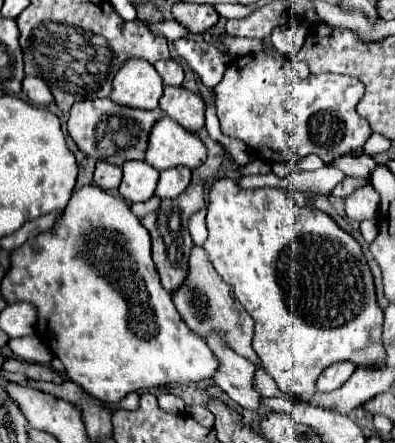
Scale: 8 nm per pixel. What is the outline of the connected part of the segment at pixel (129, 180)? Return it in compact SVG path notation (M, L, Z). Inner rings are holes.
M128 161L122 165L124 179L118 187L126 203L144 203L154 195L158 183L158 171L154 171L146 161Z

